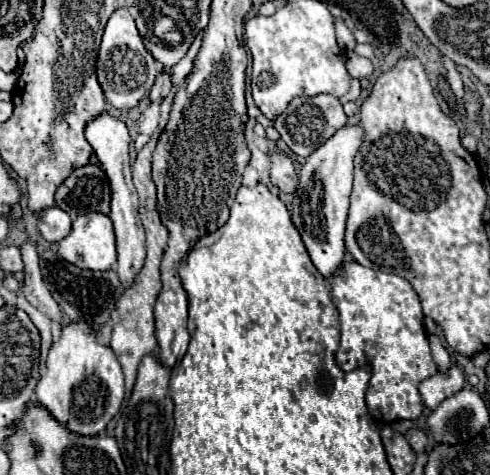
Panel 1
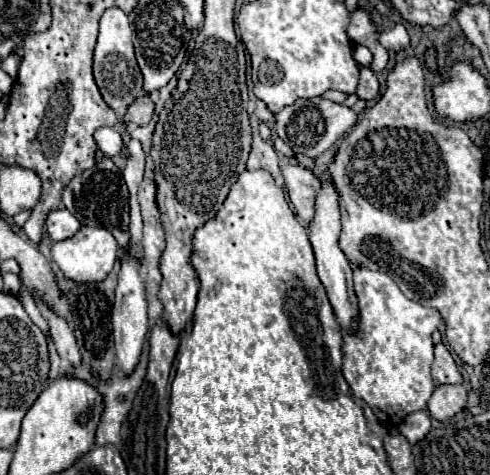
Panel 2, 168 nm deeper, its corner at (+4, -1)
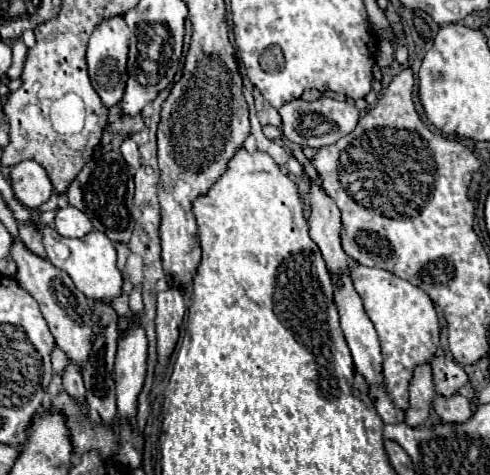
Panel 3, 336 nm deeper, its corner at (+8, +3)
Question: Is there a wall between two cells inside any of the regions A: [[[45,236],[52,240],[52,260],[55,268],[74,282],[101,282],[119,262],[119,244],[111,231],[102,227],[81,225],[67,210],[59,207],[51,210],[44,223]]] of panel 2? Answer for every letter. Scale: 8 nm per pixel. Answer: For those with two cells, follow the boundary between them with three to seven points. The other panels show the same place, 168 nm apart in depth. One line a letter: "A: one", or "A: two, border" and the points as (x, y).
A: two, border (82, 225), (74, 234), (53, 243)

